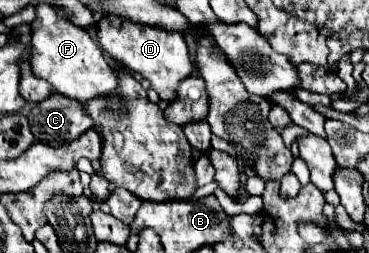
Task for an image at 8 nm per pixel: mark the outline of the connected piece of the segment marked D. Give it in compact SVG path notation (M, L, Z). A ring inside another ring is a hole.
M105 17L97 23L97 39L103 51L113 57L129 73L139 73L151 81L151 87L167 103L179 97L179 83L193 75L195 63L191 61L185 37L181 33L165 33L165 29L153 29L149 25L133 25L131 21L117 21L117 17Z

